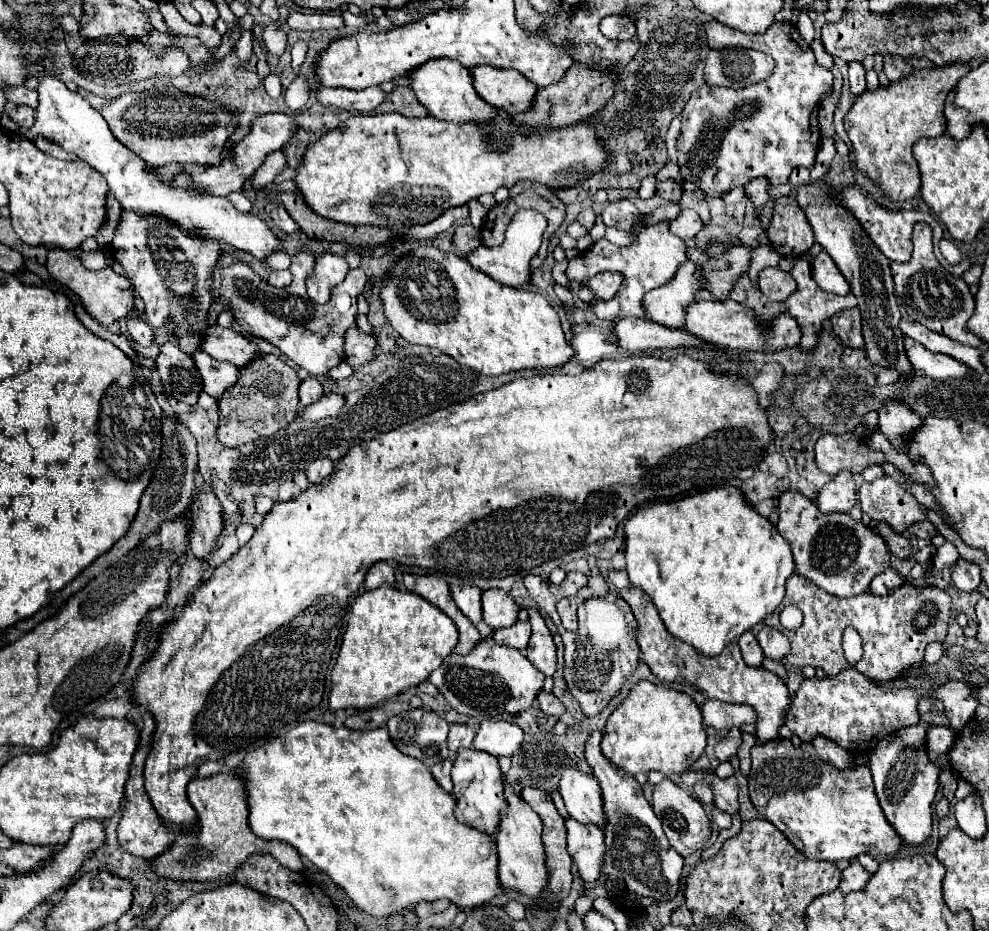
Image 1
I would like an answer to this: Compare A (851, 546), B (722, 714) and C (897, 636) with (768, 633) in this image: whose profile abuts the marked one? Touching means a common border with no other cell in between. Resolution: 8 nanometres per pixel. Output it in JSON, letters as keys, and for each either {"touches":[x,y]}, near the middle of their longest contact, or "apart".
{"A":"apart","B":"apart","C":{"touches":[789,644]}}

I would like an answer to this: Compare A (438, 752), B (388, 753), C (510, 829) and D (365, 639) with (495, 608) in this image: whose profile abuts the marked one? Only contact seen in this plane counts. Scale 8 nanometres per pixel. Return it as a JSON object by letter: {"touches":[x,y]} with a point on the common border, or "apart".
{"A":"apart","B":"apart","C":"apart","D":"apart"}

